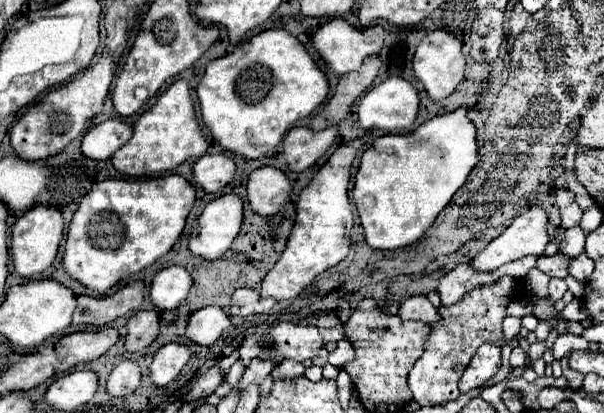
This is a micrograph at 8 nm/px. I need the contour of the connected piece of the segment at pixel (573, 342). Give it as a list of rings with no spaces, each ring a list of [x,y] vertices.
[[[560,333],[556,337],[556,341],[554,341],[554,357],[556,359],[562,359],[568,351],[574,351],[574,349],[588,349],[588,341],[574,333]]]

